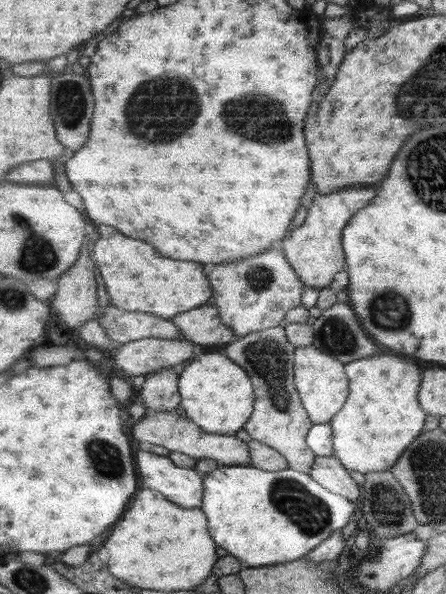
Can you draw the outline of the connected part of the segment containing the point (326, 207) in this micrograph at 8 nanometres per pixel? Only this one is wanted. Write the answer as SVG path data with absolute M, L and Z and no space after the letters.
M379 185L353 186L332 194L316 194L305 223L286 237L281 248L284 249L289 263L296 269L302 283L318 290L330 287L337 273L347 269L344 252L344 229L351 217L375 199Z

